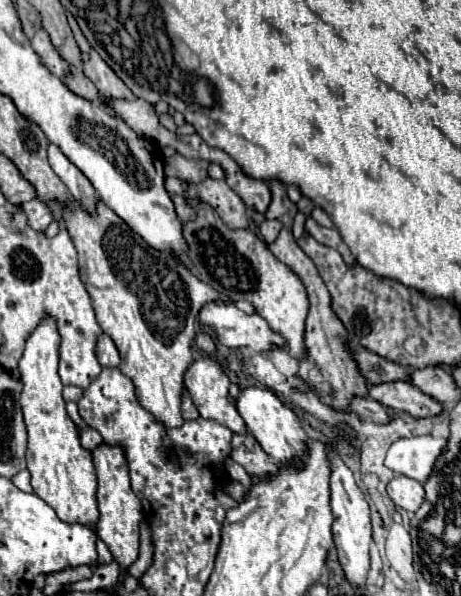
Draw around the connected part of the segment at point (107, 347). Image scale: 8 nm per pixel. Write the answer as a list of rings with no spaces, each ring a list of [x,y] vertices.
[[[105,333],[97,337],[95,355],[97,355],[97,359],[99,359],[99,363],[103,367],[117,367],[119,365],[119,351],[117,351],[113,339],[109,335],[105,335]]]

